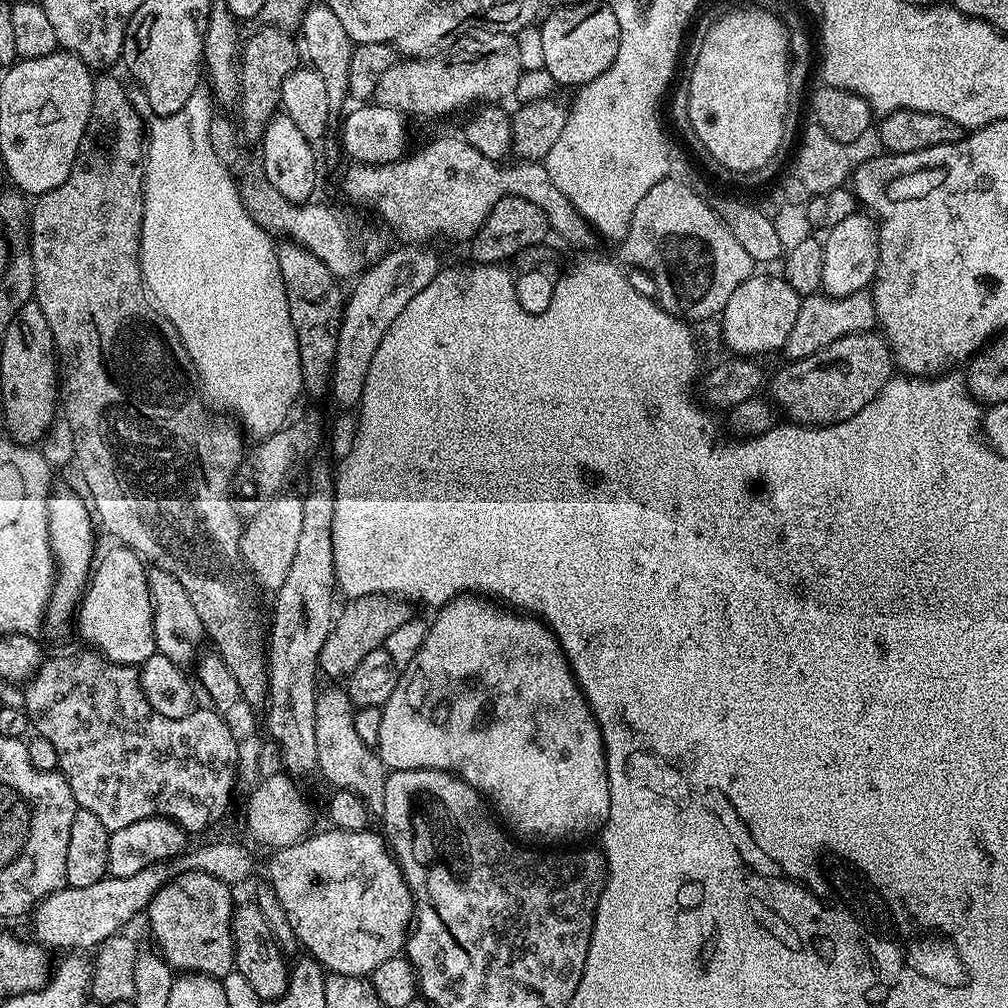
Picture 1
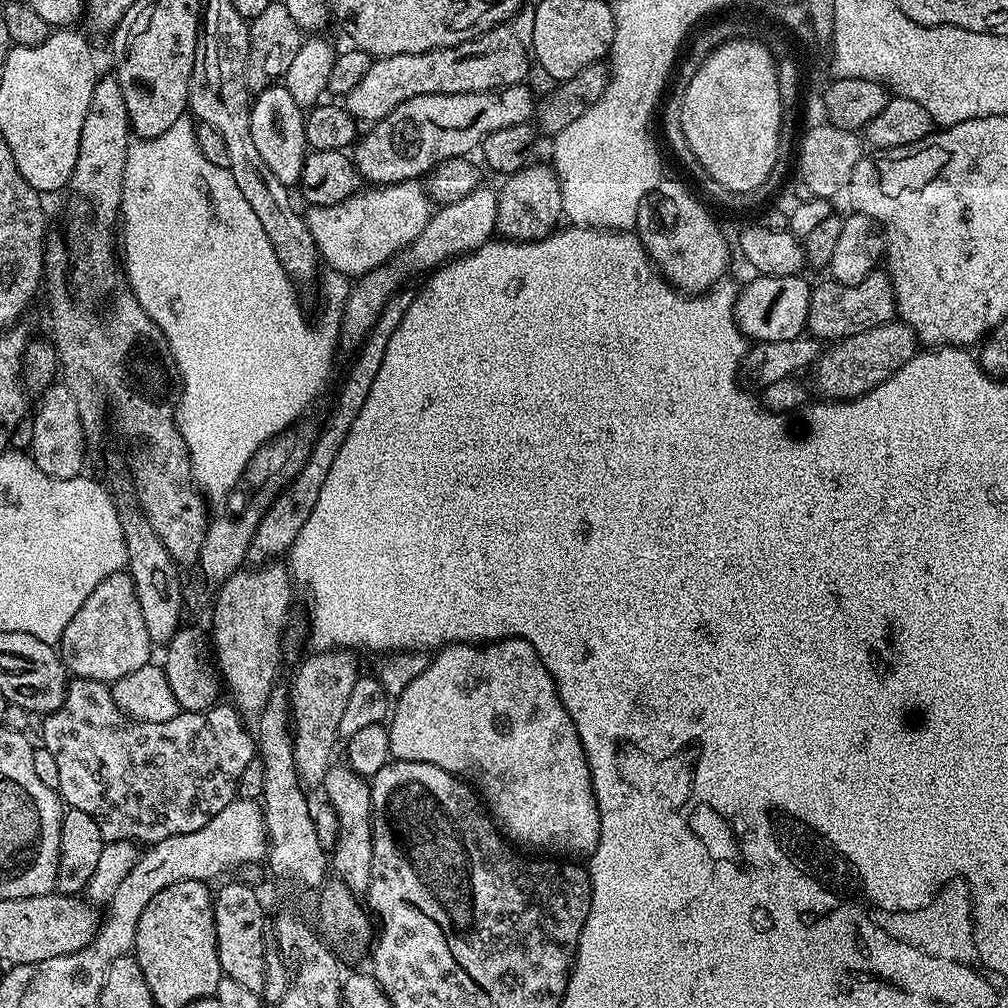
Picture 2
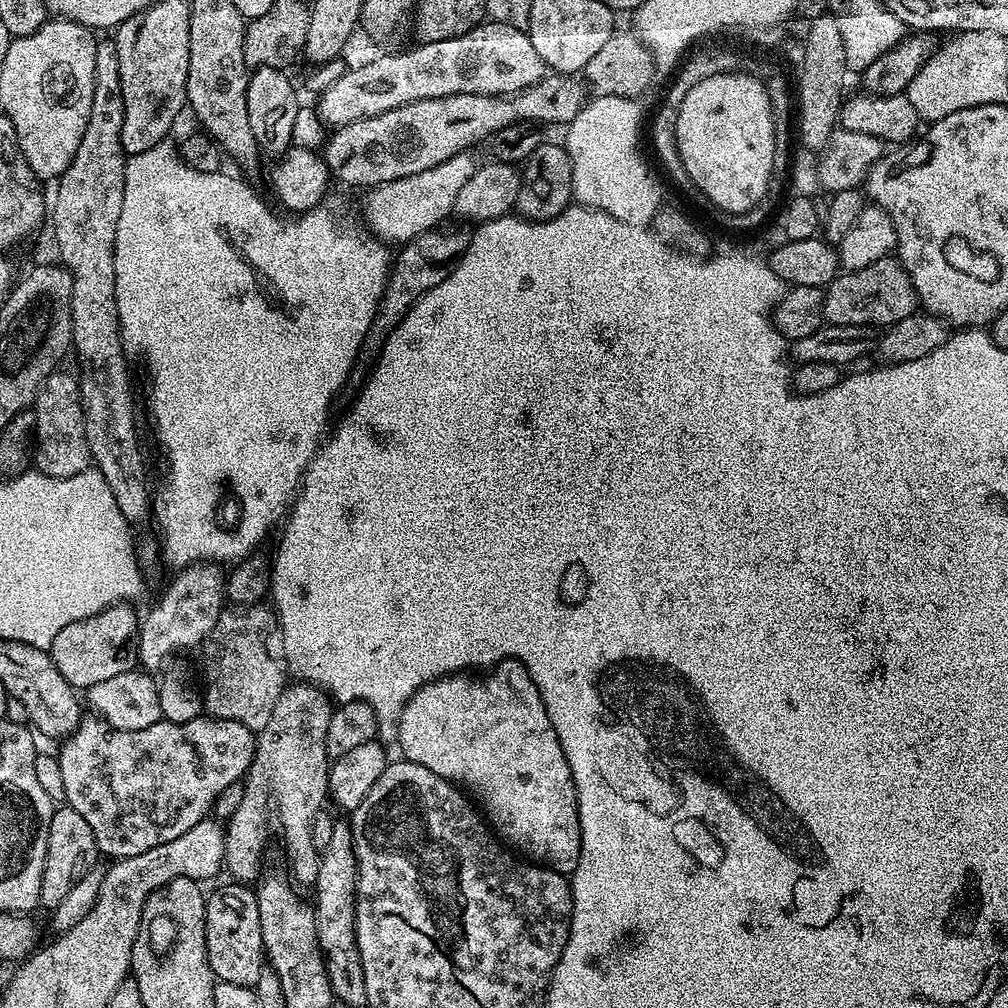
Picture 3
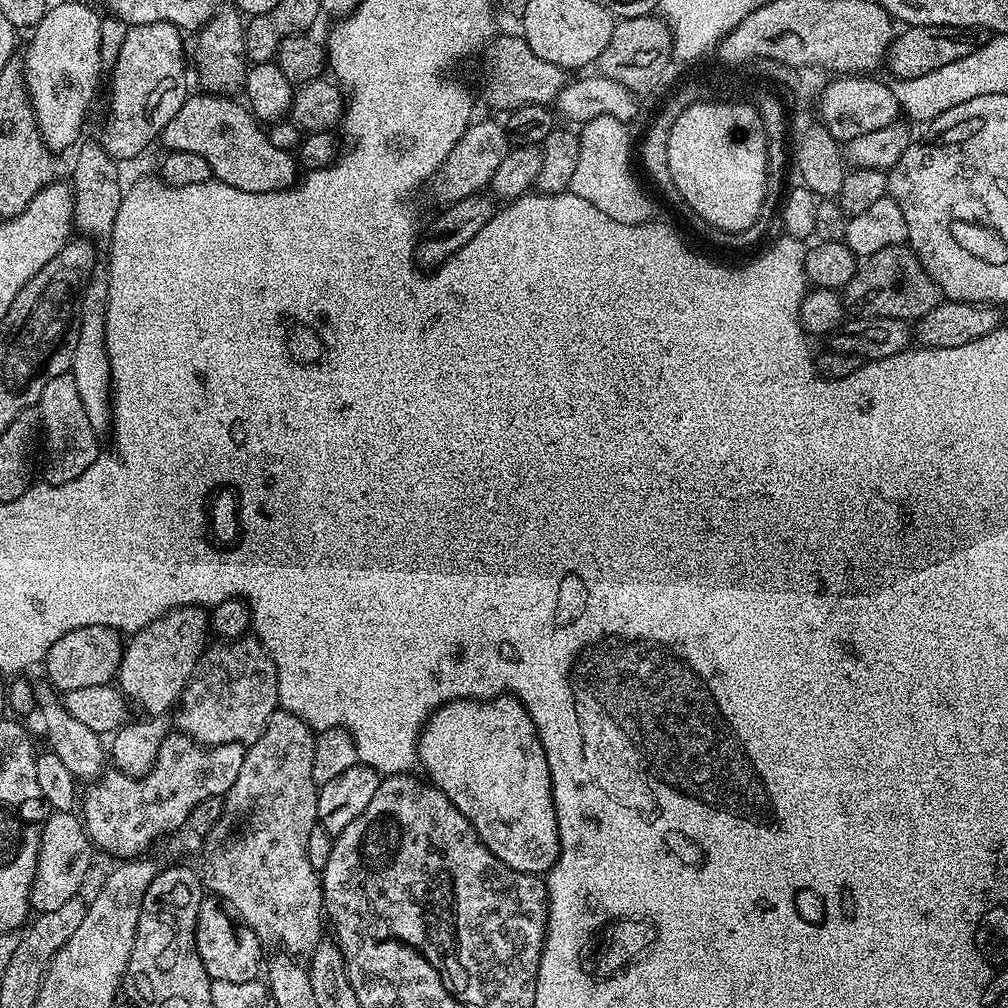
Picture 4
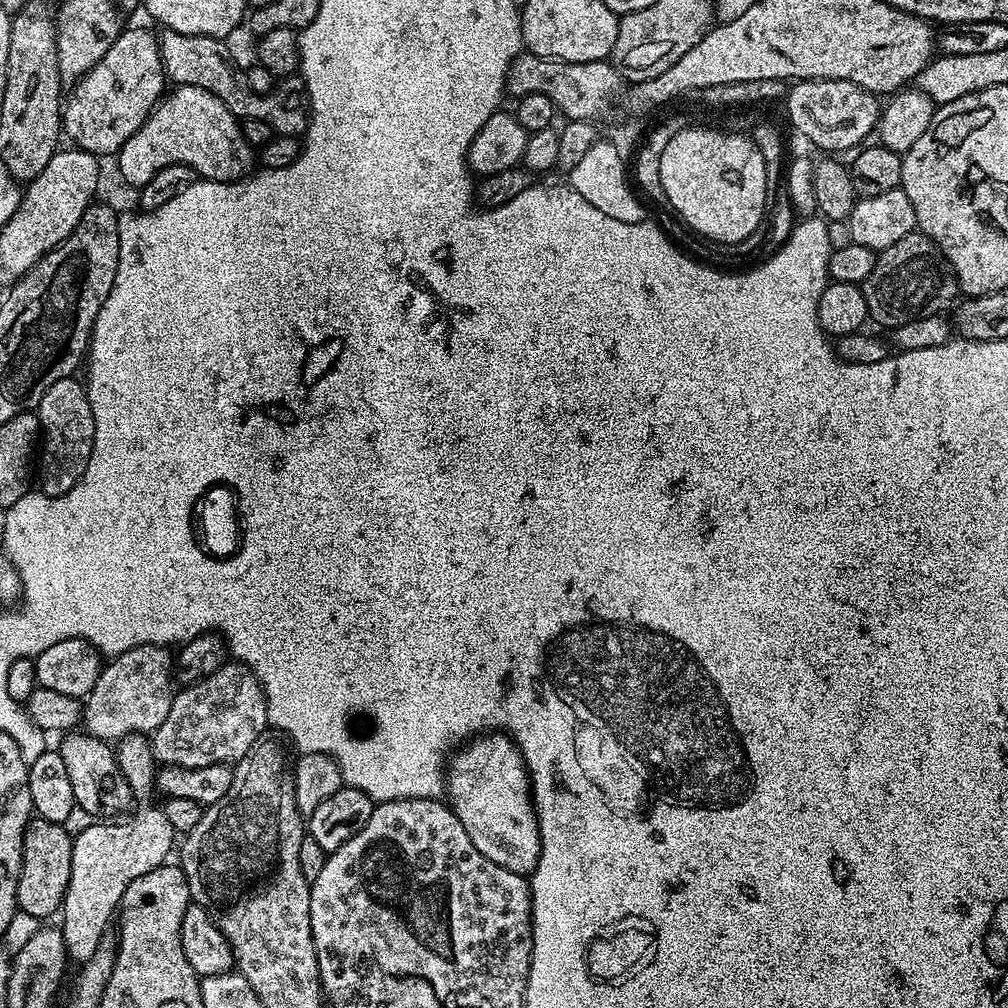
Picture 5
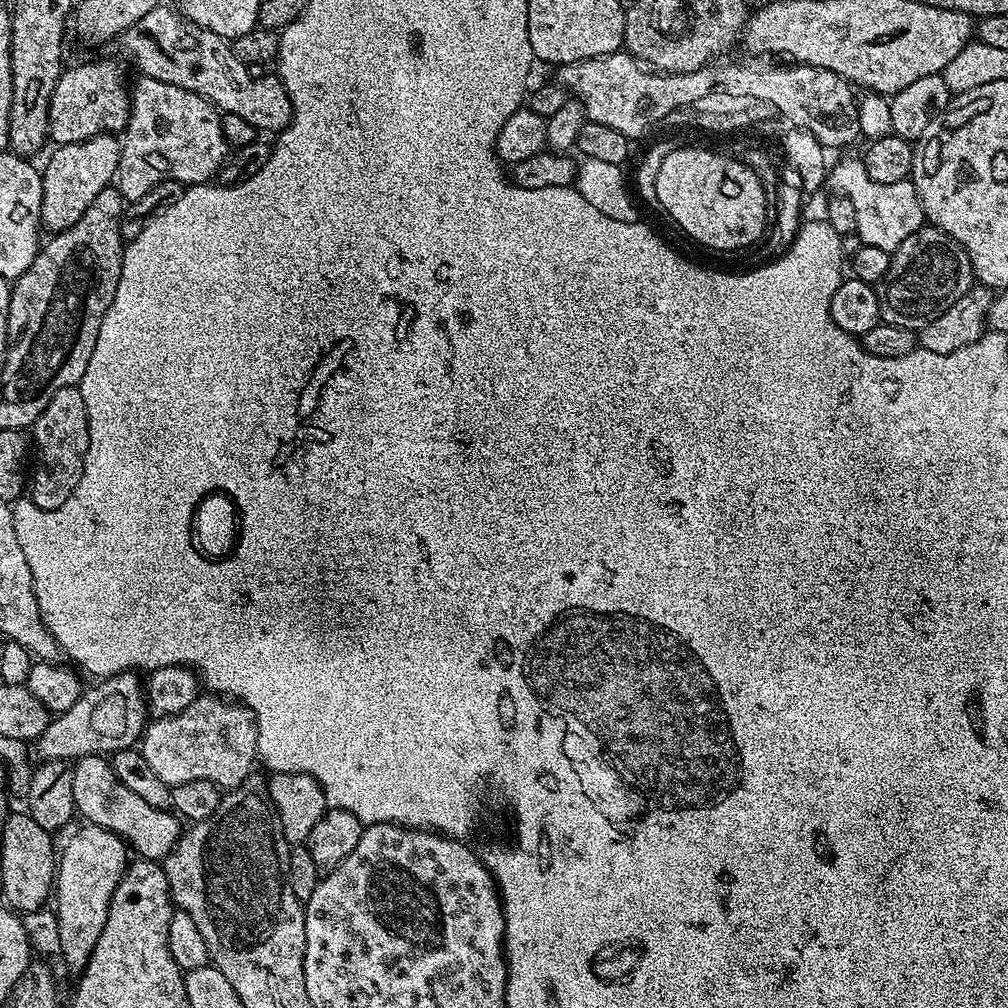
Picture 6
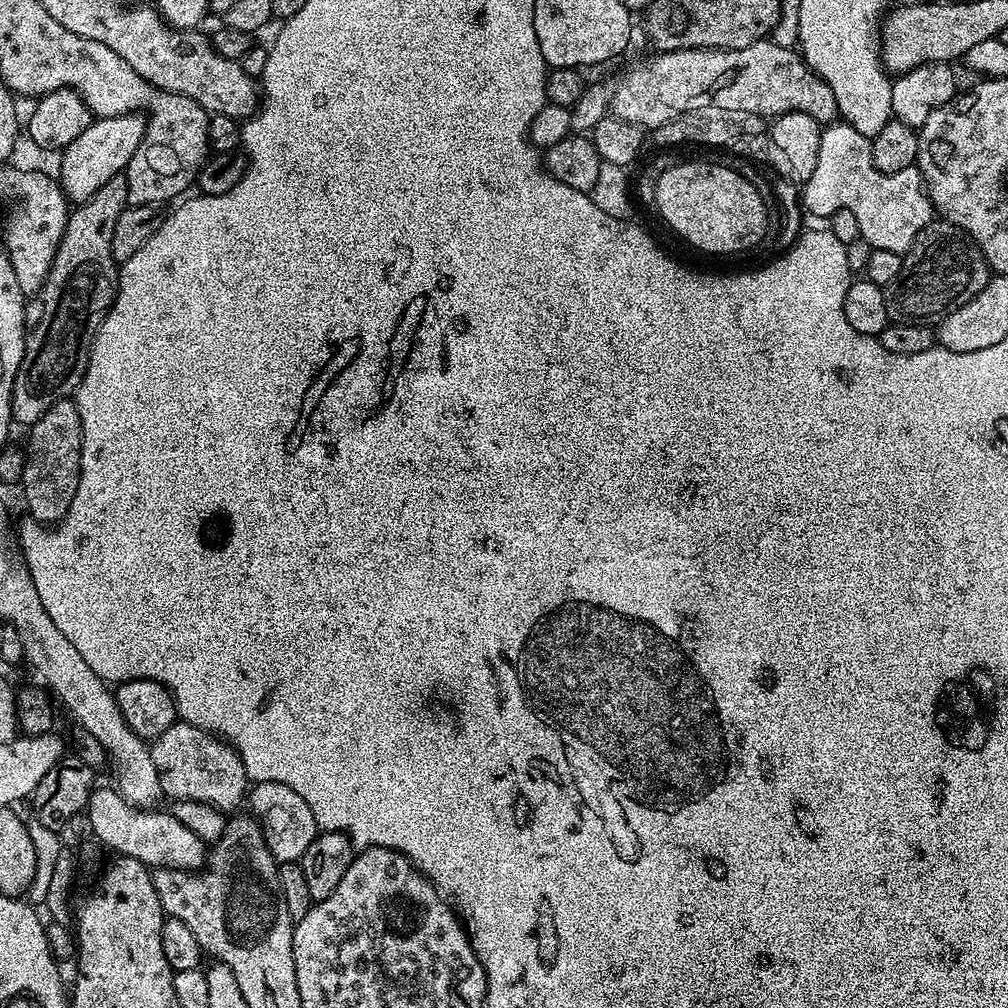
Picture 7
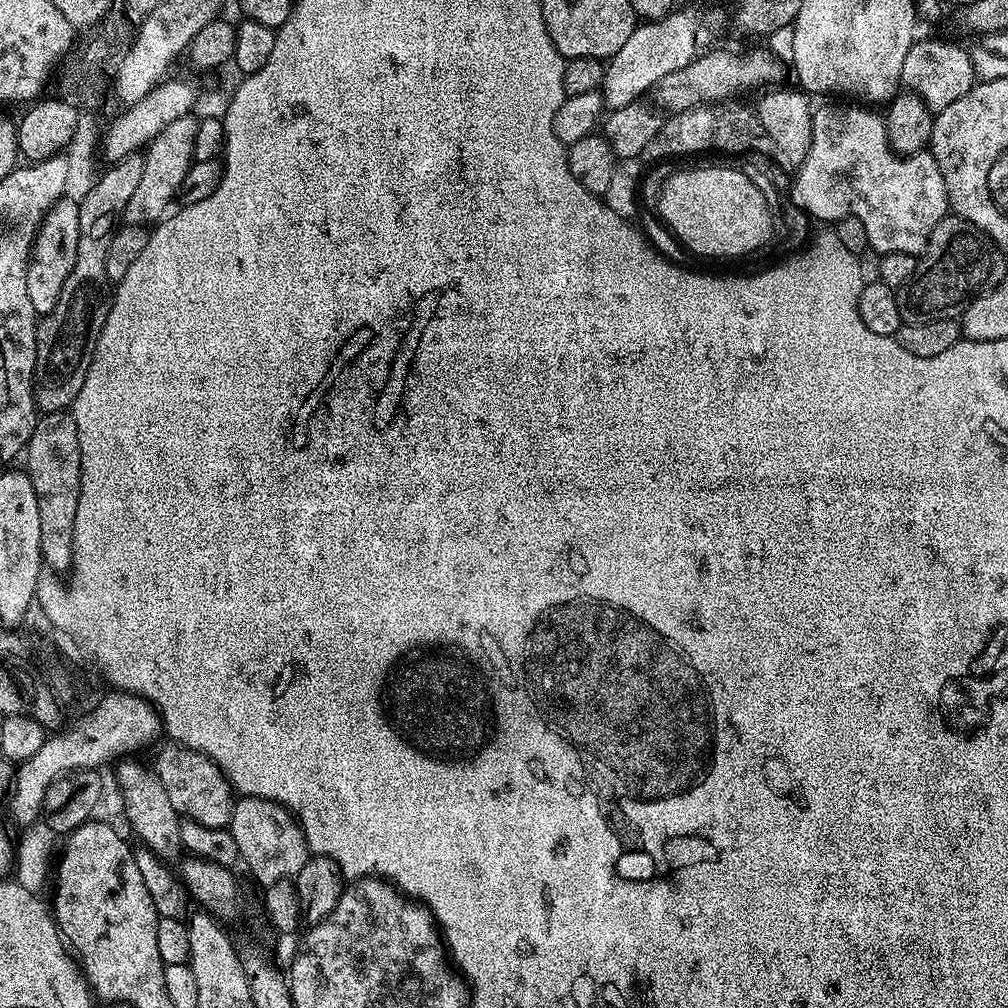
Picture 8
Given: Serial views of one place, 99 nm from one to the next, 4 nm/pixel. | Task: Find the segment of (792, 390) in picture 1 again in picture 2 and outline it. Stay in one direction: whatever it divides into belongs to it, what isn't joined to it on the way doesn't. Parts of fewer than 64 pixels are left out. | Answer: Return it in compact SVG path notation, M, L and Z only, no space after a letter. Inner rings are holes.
M893 318L889 324L874 326L870 330L862 330L862 334L848 336L845 340L833 343L832 348L823 353L811 369L811 383L821 392L828 402L837 400L853 400L864 396L874 386L882 386L886 378L898 374L906 362L915 358L918 351L918 341L910 326Z

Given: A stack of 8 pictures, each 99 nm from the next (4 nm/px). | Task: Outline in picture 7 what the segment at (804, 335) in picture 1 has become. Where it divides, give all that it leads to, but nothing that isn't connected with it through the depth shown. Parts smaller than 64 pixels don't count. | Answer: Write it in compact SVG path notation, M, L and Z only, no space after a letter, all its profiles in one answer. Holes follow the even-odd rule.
M943 218L926 225L918 234L914 246L909 252L903 253L903 257L902 270L886 292L889 321L897 324L939 325L940 321L958 306L973 300L978 290L982 290L982 286L986 286L986 282L990 279L990 269L982 250Z

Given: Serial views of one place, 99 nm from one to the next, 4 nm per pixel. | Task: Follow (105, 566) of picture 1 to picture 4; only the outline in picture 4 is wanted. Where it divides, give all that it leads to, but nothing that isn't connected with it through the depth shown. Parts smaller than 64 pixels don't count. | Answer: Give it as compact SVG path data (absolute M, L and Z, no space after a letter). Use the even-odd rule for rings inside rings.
M82 626L78 630L70 630L62 634L54 646L50 646L42 661L42 669L48 675L47 683L60 694L82 690L82 686L112 684L116 679L116 671L120 669L124 646L121 633L110 626Z

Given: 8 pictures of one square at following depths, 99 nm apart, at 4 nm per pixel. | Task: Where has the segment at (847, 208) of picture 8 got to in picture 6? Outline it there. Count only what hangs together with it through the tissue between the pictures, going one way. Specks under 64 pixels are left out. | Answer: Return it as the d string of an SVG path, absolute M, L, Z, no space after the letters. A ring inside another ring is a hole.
M863 159L840 160L831 165L831 183L841 184L843 195L854 202L854 210L858 217L858 226L855 232L860 236L863 245L878 246L878 250L886 250L888 253L896 251L910 234L925 227L922 202L918 198L918 190L912 185L911 179L902 182L874 182L866 174L866 166Z

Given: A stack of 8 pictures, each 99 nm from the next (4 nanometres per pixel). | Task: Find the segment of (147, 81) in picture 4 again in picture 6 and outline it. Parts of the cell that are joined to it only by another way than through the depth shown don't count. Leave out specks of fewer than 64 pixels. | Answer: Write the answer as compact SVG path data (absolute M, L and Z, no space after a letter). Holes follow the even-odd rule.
M94 60L90 64L76 64L73 68L65 67L61 71L60 77L56 80L54 86L54 94L50 94L50 114L48 115L48 140L53 145L61 144L81 144L83 140L89 140L95 136L103 136L105 134L120 134L123 133L128 126L128 116L132 113L132 98L130 95L129 85L124 85L124 72L112 60Z

